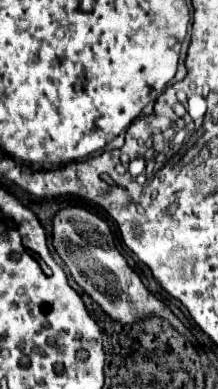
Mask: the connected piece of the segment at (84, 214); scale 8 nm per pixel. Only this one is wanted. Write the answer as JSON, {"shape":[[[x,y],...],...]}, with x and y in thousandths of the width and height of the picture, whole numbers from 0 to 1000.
{"shape":[[[312,527],[248,548],[239,558],[239,630],[294,681],[312,686],[339,722],[532,825],[615,830],[679,815],[743,815],[789,830],[807,851],[862,866],[867,848],[826,820],[743,779],[651,728],[633,702],[601,686],[523,630],[505,584],[394,532]]]}

